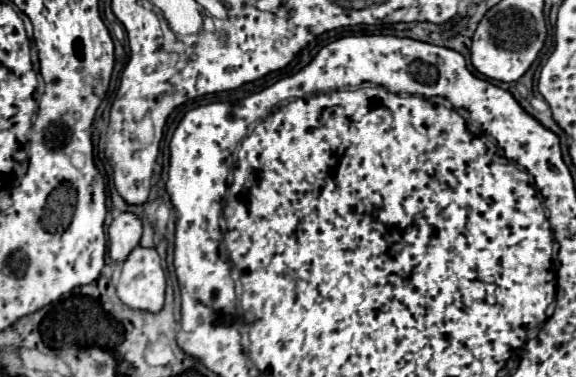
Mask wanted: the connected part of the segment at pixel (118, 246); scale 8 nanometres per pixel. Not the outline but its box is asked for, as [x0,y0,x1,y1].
[107,213,141,267]

